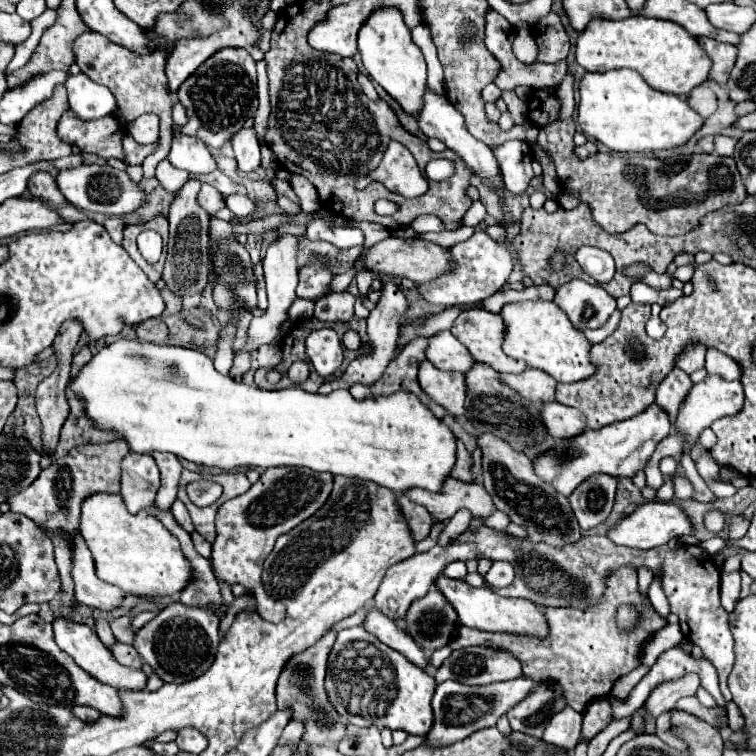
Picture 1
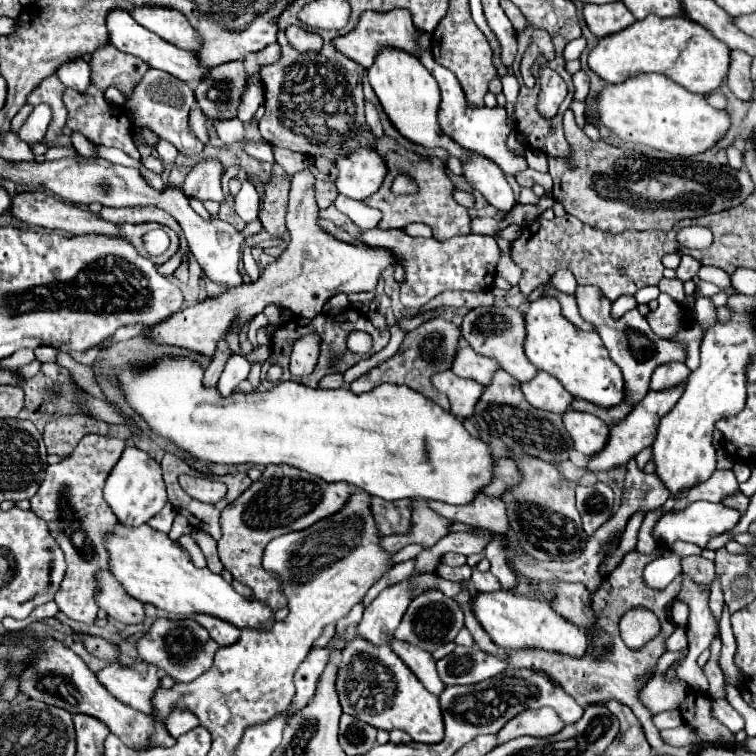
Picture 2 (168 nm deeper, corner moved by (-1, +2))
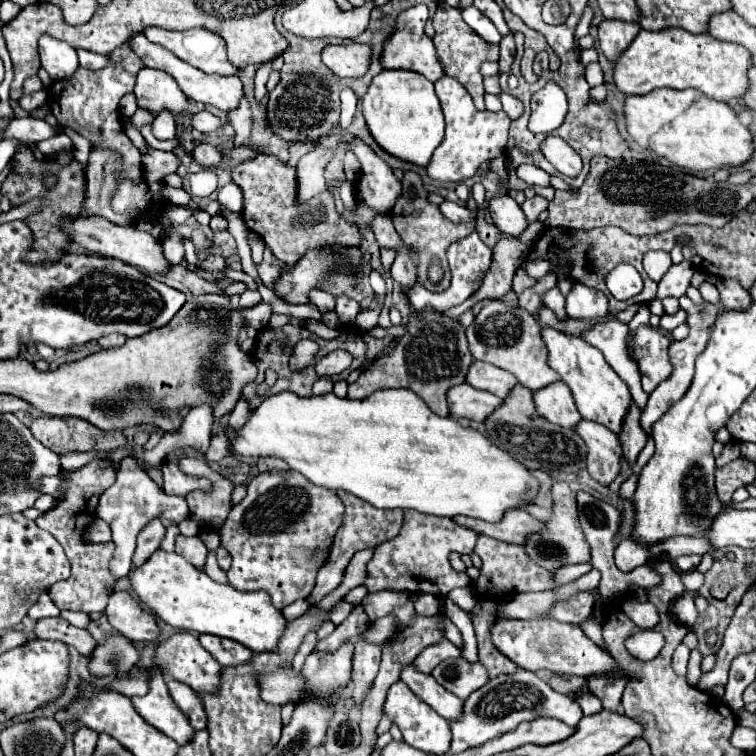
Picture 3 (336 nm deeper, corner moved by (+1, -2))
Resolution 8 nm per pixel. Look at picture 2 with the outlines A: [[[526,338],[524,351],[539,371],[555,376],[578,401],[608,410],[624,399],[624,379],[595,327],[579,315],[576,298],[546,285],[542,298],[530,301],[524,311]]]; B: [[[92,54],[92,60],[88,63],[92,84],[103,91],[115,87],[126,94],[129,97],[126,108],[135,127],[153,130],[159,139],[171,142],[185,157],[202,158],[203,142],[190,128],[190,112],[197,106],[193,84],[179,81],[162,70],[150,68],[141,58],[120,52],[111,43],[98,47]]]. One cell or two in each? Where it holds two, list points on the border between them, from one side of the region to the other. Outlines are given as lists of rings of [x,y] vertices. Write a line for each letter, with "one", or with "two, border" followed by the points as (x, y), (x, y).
A: two, border (542, 297), (552, 296), (558, 302), (560, 313), (576, 327), (594, 331)
B: two, border (149, 68), (131, 89), (130, 97)

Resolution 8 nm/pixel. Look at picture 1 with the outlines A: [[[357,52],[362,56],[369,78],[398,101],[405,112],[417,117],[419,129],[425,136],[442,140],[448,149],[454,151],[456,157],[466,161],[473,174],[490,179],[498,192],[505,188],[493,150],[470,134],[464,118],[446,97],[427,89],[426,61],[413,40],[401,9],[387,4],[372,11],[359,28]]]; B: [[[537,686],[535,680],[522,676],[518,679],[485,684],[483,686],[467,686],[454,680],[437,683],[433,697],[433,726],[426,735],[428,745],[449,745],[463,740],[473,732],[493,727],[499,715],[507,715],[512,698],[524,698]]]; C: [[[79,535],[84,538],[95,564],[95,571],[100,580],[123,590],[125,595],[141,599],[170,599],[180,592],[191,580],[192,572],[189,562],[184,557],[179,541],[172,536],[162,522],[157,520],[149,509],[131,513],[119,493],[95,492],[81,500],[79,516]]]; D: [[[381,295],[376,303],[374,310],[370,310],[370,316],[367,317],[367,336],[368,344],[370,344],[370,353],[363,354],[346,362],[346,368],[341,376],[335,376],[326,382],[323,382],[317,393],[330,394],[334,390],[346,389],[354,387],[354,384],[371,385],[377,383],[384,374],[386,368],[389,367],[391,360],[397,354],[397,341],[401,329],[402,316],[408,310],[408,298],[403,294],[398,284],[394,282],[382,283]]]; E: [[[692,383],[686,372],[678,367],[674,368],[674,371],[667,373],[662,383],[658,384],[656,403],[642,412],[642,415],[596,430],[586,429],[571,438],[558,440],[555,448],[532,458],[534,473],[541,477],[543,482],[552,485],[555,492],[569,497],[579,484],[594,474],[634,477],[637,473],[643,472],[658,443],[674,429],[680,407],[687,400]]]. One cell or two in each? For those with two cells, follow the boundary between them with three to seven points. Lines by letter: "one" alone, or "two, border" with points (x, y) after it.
A: two, border (426, 88), (422, 94), (422, 105), (416, 116)
B: one
C: one
D: one
E: two, border (655, 404), (667, 415), (669, 424), (673, 428)

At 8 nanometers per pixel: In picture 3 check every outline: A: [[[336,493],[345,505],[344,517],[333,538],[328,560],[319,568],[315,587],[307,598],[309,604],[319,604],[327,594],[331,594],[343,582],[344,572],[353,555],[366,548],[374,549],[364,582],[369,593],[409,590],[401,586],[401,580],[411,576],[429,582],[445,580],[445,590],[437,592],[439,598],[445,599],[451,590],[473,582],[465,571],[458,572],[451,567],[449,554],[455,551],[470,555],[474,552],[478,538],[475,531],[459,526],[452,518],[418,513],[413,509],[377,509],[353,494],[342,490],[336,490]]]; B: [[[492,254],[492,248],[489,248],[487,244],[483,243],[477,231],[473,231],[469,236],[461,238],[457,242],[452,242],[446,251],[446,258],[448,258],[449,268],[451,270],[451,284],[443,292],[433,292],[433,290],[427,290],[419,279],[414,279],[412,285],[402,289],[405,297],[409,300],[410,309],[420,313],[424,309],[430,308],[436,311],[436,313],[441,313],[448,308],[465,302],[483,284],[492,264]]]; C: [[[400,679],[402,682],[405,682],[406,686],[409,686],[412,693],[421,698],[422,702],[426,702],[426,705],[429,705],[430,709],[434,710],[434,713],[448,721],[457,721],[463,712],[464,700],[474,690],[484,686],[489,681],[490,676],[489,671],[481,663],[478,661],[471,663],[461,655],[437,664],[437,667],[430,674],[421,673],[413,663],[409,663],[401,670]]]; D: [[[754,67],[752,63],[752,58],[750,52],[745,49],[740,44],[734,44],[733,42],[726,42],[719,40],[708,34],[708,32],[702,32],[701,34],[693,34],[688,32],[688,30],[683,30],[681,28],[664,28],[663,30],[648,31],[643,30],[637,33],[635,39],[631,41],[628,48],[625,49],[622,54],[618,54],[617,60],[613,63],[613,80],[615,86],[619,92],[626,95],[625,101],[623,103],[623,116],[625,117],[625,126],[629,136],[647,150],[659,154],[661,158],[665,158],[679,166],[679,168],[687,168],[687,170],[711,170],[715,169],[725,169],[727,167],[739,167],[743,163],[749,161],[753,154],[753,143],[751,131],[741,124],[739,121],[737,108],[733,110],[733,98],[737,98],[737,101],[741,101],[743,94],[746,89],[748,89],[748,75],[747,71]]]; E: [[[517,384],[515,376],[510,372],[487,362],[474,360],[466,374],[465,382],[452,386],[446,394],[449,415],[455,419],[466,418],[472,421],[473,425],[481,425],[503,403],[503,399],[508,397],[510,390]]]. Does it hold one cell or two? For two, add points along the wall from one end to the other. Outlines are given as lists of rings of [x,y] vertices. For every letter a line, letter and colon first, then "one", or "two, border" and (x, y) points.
A: two, border (404, 510), (402, 525), (398, 532), (390, 539), (382, 541), (373, 548)
B: one
C: two, border (430, 674), (449, 692), (454, 693), (463, 700)
D: two, border (626, 95), (642, 94), (662, 86), (675, 89), (692, 87), (711, 98), (730, 103)
E: two, border (465, 382), (479, 389), (494, 393), (502, 399)

